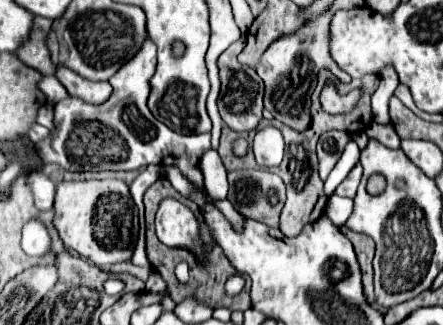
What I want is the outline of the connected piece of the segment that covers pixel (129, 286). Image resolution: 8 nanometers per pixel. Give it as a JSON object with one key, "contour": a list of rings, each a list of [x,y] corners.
{"contour":[[[118,274],[118,278],[126,282],[124,292],[144,292],[144,282],[142,280],[138,280],[138,278],[130,276],[130,274]]]}

